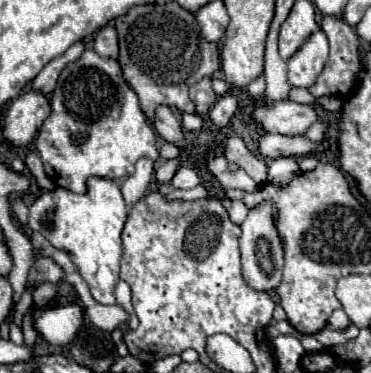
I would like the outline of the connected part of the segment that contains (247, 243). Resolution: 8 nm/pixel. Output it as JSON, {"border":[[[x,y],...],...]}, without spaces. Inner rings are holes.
{"border":[[[264,201],[248,211],[248,217],[242,223],[240,251],[242,251],[242,275],[250,287],[258,291],[270,291],[278,287],[284,265],[284,241],[280,241],[280,233],[276,229],[276,207],[272,205],[272,201]]]}

